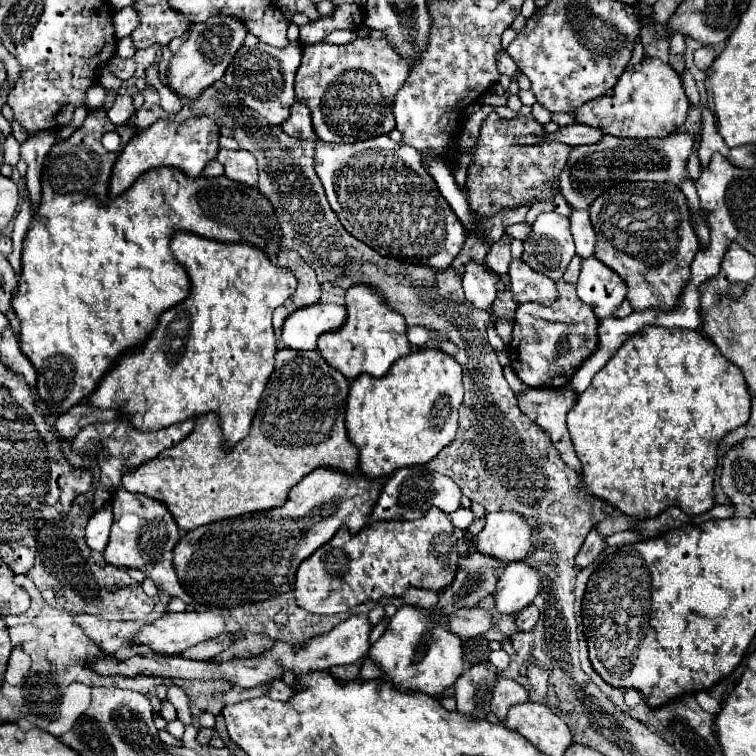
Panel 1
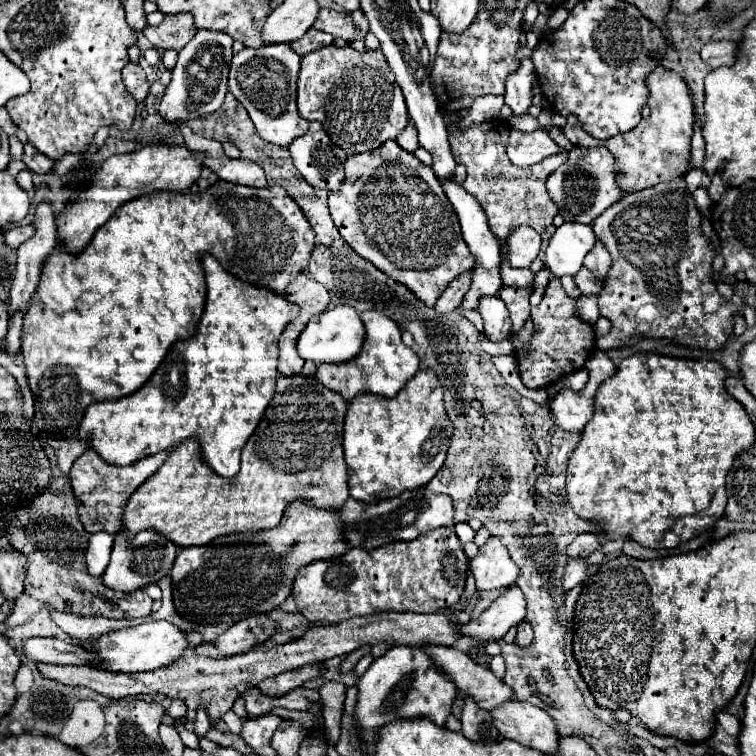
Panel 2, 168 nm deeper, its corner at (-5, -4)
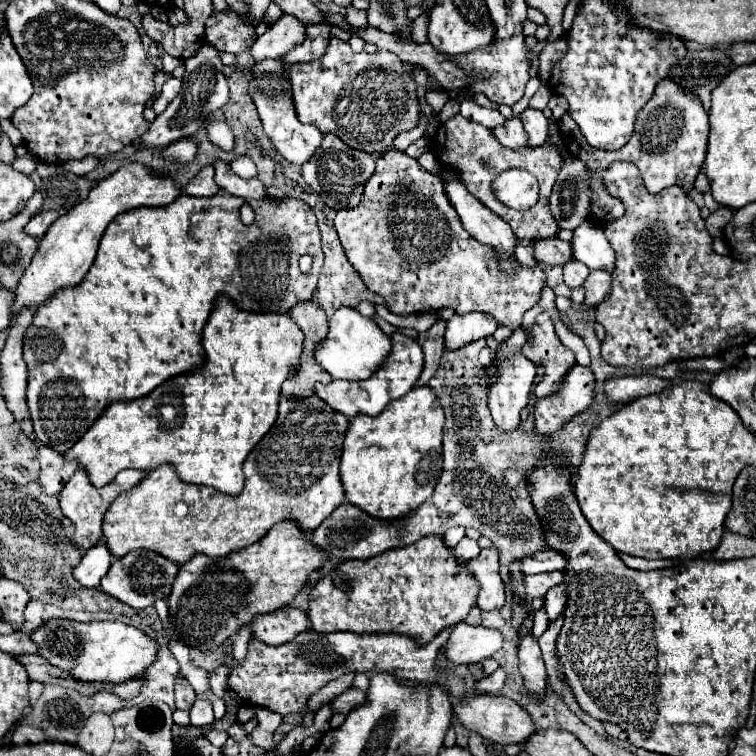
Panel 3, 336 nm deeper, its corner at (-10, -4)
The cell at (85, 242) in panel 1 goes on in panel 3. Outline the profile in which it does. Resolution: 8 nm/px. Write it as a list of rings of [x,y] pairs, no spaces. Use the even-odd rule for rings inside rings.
[[[218,191],[216,197],[192,197],[192,195],[178,195],[174,203],[164,205],[164,207],[136,207],[130,209],[122,215],[118,215],[106,229],[96,261],[90,267],[90,275],[86,275],[82,279],[82,283],[78,283],[78,287],[66,287],[66,291],[58,291],[58,295],[54,295],[54,299],[48,299],[46,303],[42,303],[42,307],[38,307],[38,311],[34,313],[34,319],[30,323],[30,327],[26,329],[24,335],[24,361],[28,365],[28,409],[30,409],[30,417],[34,421],[34,433],[36,439],[46,443],[48,447],[56,449],[56,451],[68,451],[88,429],[90,425],[98,419],[98,415],[114,401],[132,401],[138,397],[148,395],[154,387],[158,387],[162,381],[166,381],[172,375],[178,373],[188,373],[196,367],[200,367],[200,363],[204,363],[204,349],[200,345],[202,339],[202,329],[206,325],[206,319],[214,307],[214,301],[218,295],[228,295],[230,299],[236,301],[238,307],[246,309],[246,311],[278,311],[278,313],[288,313],[288,309],[298,303],[298,301],[306,301],[312,299],[312,293],[316,289],[318,283],[318,275],[324,263],[324,253],[320,247],[320,233],[318,233],[318,225],[316,225],[316,217],[310,205],[306,205],[300,199],[292,199],[292,197],[284,197],[284,199],[276,199],[276,197],[266,197],[260,201],[246,201],[242,197],[234,197],[228,195],[226,191]],[[248,203],[256,215],[252,225],[244,225],[240,219],[240,207]],[[302,255],[312,255],[314,257],[314,267],[308,273],[302,273],[298,269],[298,259]]]

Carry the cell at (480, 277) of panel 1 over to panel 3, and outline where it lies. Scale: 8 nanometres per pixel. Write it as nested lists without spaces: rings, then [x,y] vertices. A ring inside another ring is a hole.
[[[514,331],[506,341],[498,343],[498,349],[494,353],[496,375],[494,375],[494,383],[490,385],[490,393],[488,393],[488,407],[492,411],[494,423],[502,431],[510,431],[520,425],[520,411],[528,403],[528,393],[530,393],[530,387],[532,387],[532,381],[536,375],[534,363],[530,359],[526,359],[526,355],[524,355],[524,343],[526,343],[524,331]]]

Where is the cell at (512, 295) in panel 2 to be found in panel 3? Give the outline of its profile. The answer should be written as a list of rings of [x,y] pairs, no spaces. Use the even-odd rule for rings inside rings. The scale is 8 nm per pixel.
[[[388,149],[376,159],[376,171],[364,185],[362,203],[346,211],[336,211],[334,227],[350,263],[362,275],[368,289],[382,295],[388,303],[388,309],[396,315],[426,313],[446,307],[452,307],[458,315],[466,315],[470,311],[486,311],[492,313],[494,319],[504,323],[510,331],[516,331],[522,327],[524,313],[538,303],[540,291],[546,285],[546,275],[540,267],[518,267],[516,275],[502,273],[494,251],[478,243],[462,227],[458,213],[446,199],[442,179],[420,167],[416,159],[398,149]]]

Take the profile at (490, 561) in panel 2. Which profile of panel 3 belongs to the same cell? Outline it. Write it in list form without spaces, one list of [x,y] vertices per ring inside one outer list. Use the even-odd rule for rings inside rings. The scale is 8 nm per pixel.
[[[482,549],[476,559],[472,559],[470,573],[480,583],[478,607],[484,611],[498,609],[506,603],[506,587],[500,577],[500,555],[498,549]]]

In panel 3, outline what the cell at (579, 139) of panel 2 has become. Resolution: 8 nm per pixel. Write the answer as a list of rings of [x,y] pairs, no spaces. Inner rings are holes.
[[[670,77],[662,79],[652,95],[652,99],[646,103],[646,107],[638,113],[636,129],[632,139],[626,143],[624,149],[618,151],[598,151],[590,147],[580,131],[580,127],[570,119],[570,115],[564,115],[560,119],[560,135],[564,139],[564,145],[568,151],[580,159],[586,161],[588,169],[592,171],[592,207],[589,220],[598,224],[614,221],[624,213],[624,205],[620,199],[614,199],[604,183],[602,183],[602,171],[614,163],[614,161],[628,161],[634,163],[640,169],[640,175],[644,179],[644,185],[650,193],[658,193],[670,185],[680,185],[684,191],[690,191],[694,187],[694,179],[700,171],[700,165],[706,157],[706,143],[708,143],[708,113],[704,111],[700,99],[696,93],[686,91],[682,85],[674,83]]]

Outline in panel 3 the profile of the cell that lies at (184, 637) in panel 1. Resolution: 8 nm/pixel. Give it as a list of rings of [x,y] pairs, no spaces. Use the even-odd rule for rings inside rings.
[[[52,619],[32,633],[32,641],[40,645],[40,655],[52,665],[72,673],[80,681],[124,683],[138,677],[150,667],[160,651],[160,643],[144,631],[126,623],[76,623]]]

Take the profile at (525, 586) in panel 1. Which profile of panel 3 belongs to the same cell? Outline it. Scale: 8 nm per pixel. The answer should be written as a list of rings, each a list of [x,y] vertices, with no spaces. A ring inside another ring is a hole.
[[[456,623],[448,643],[444,645],[444,651],[446,657],[454,663],[480,663],[492,657],[502,647],[502,643],[504,637],[498,629]]]

